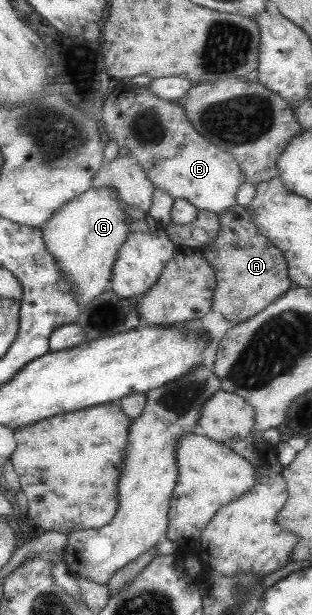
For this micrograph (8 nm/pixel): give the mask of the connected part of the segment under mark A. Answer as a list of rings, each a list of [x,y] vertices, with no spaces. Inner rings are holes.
[[[232,210],[219,213],[219,217],[222,221],[220,234],[216,240],[203,244],[202,249],[206,260],[214,266],[218,280],[213,311],[218,311],[228,321],[243,322],[263,312],[290,290],[292,280],[288,272],[288,258],[284,250],[260,234],[250,212],[246,213],[248,221]],[[236,298],[243,301],[243,307],[236,308]]]

